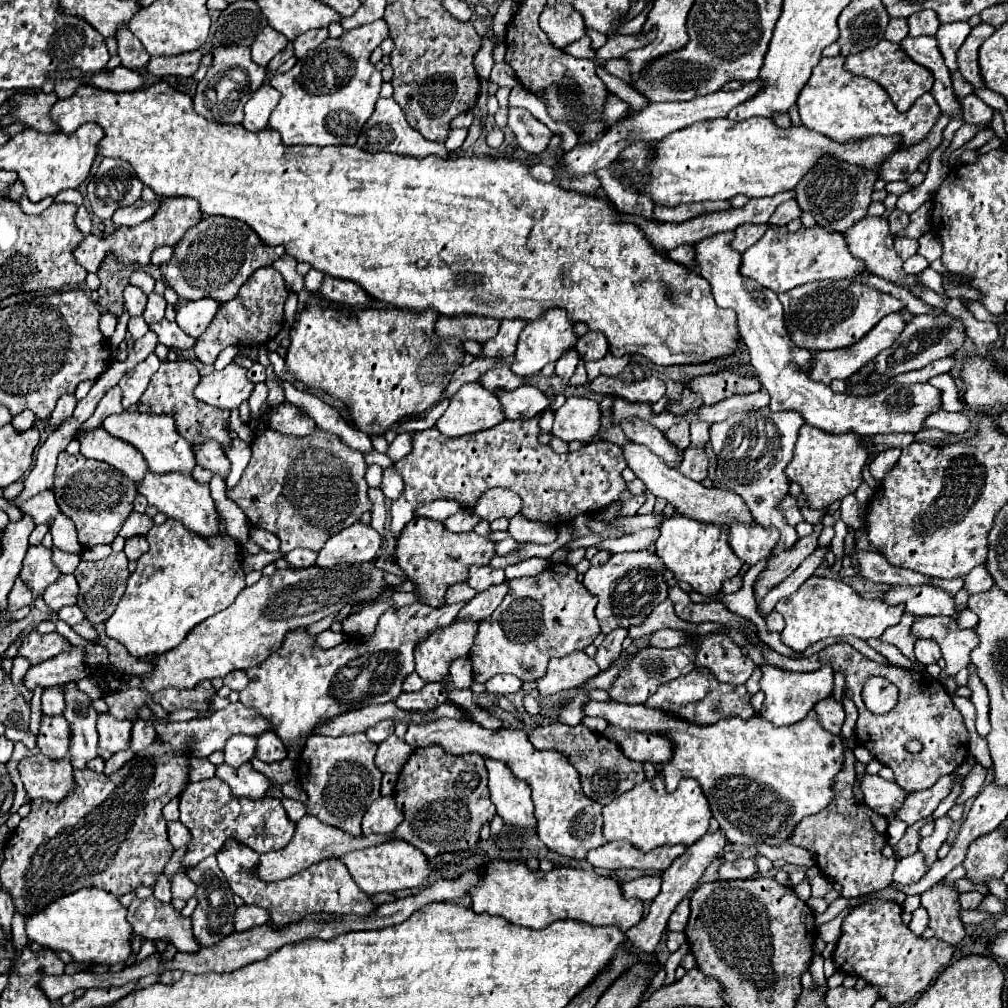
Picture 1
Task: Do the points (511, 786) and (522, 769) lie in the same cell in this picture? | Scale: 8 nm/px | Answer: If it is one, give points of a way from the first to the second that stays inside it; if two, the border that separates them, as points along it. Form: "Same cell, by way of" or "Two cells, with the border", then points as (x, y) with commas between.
Two cells, with the border (485, 758), (502, 761), (517, 779), (526, 781), (531, 786), (533, 803), (535, 804), (535, 817), (538, 821), (537, 833)

